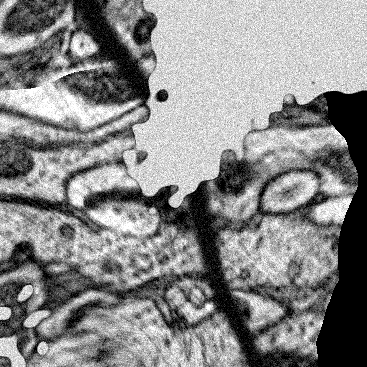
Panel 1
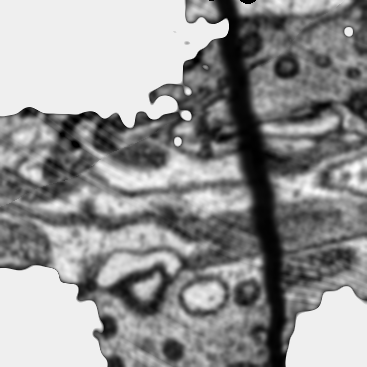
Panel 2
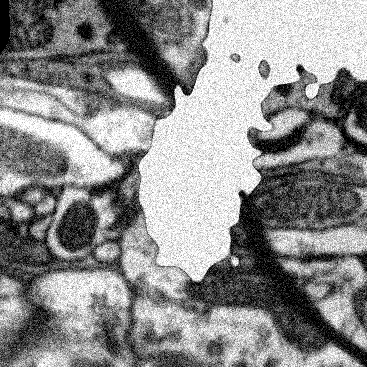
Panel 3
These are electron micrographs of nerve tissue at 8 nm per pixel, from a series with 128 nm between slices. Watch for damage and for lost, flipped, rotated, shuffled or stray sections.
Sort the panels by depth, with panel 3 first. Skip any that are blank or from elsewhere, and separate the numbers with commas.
3, 1, 2

